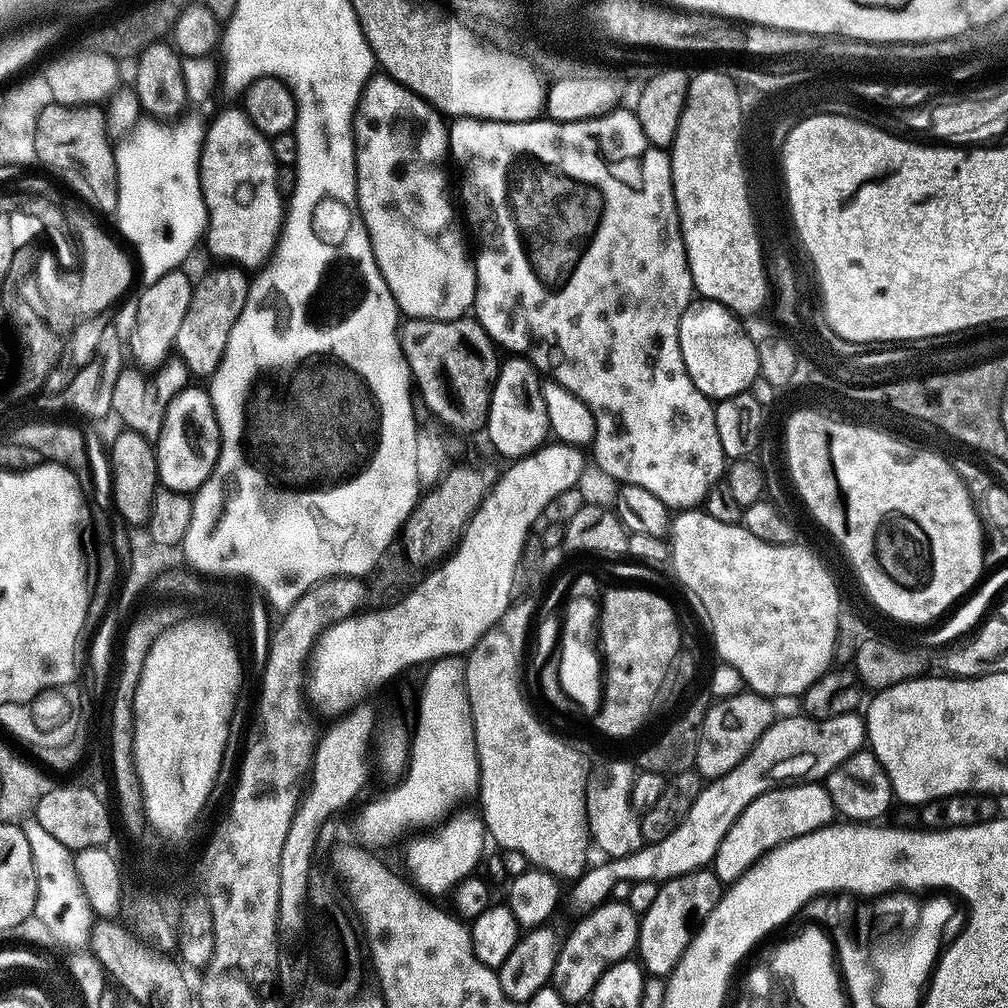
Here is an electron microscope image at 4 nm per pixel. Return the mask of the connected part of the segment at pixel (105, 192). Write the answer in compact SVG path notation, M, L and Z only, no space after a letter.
M55 102L46 106L38 114L34 150L36 160L44 163L74 195L81 196L89 204L89 209L115 213L118 202L116 153L110 143L103 111L99 107Z

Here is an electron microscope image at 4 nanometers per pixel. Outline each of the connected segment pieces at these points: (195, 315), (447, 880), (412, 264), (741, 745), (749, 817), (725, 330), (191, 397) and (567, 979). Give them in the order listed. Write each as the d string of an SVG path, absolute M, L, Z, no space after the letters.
M236 266L218 267L220 268L209 276L195 281L186 318L182 318L182 326L178 330L174 352L193 377L210 378L218 370L224 357L226 342L230 338L230 330L234 322L238 322L242 306L246 306L250 280L245 271Z
M456 814L449 815L447 819L437 823L431 830L421 831L424 833L414 837L404 852L404 864L408 867L407 875L410 877L411 883L419 891L432 898L440 898L436 896L442 895L443 892L451 893L453 889L463 884L469 876L477 871L476 867L479 864L481 867L486 856L486 851L484 852L486 829L483 819L479 815L454 815Z
M387 74L373 75L367 86L362 90L360 101L356 103L356 118L352 121L352 130L356 137L356 206L360 209L360 216L364 219L364 225L370 238L370 246L374 258L378 262L378 270L390 286L390 294L396 299L396 307L405 317L418 320L459 320L465 315L464 312L476 303L476 269L470 248L464 245L464 236L460 228L452 224L452 204L448 201L448 172L443 168L444 160L449 159L448 130L449 125L445 117L437 112L428 101L423 100L417 92L412 92L399 84Z
M741 690L738 695L725 700L717 699L707 709L704 724L701 726L700 741L697 744L695 771L699 772L705 781L717 780L722 774L734 770L746 754L766 734L772 721L777 719L778 712L772 709L773 701L759 692Z
M797 782L782 788L775 788L750 802L742 814L726 830L726 838L716 851L714 871L721 885L731 886L740 876L751 868L768 853L786 842L802 838L820 828L827 828L837 819L838 813L830 798L827 787L820 782Z
M703 298L689 304L680 319L680 345L686 370L694 386L713 401L749 391L760 375L757 341L751 340L740 324L743 324L741 317L729 308Z
M189 386L171 402L162 422L162 434L154 441L159 483L171 492L195 493L208 481L220 457L220 427L212 398L203 387Z
M605 902L599 908L593 908L581 916L584 917L573 926L572 933L563 937L560 954L550 981L551 987L555 988L560 997L570 1006L576 1006L583 1000L585 1003L591 997L594 986L598 986L602 974L606 974L610 966L629 959L637 951L640 939L640 916L627 903Z

